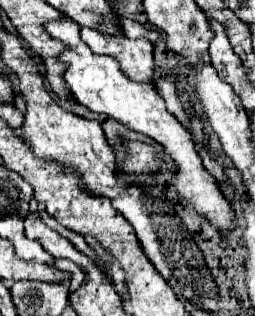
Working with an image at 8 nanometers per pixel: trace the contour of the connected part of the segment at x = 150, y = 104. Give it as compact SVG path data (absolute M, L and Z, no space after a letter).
M63 17L63 19L51 21L45 25L45 29L49 31L51 37L69 45L69 49L61 55L61 61L69 65L65 71L65 81L71 87L75 99L81 105L85 105L89 111L103 113L103 115L119 121L127 129L155 139L163 147L163 151L175 161L177 171L173 175L173 185L175 185L177 193L185 201L189 201L193 205L193 209L201 217L205 217L215 229L219 229L219 231L223 231L223 235L227 235L235 227L235 211L223 197L213 175L201 165L201 159L193 147L189 131L165 109L165 101L161 99L157 89L151 83L129 81L123 75L123 71L119 69L119 63L115 59L111 59L107 55L95 55L81 41L81 37L79 37L81 27L73 19Z

